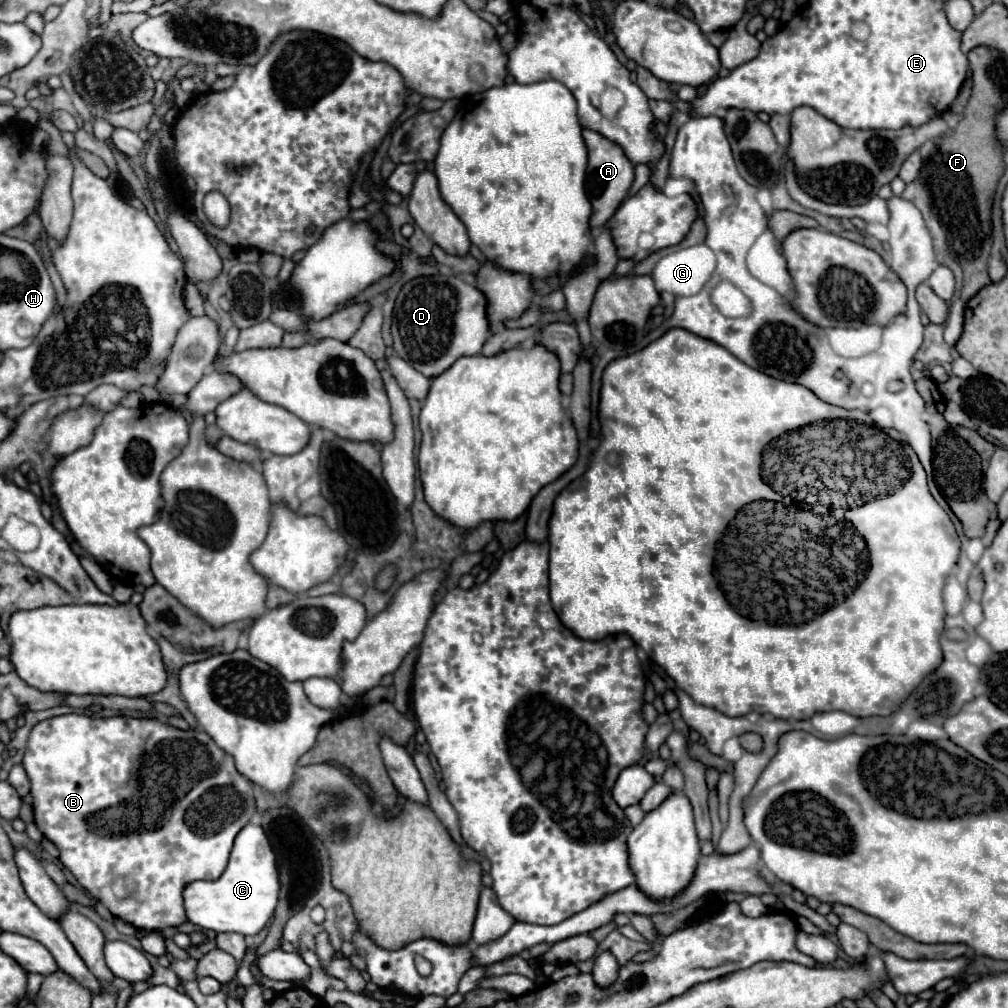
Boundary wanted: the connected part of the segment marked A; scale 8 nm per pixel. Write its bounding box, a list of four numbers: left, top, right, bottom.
[582,129,634,227]

